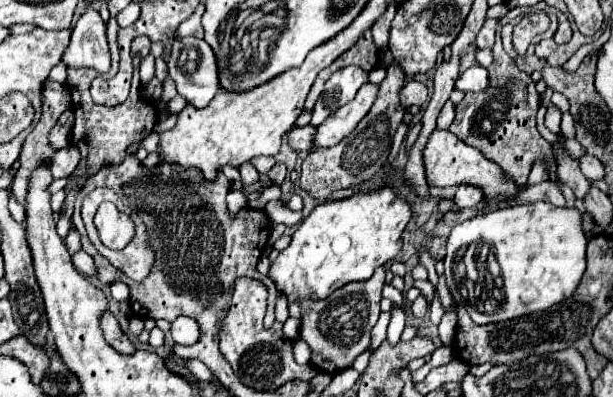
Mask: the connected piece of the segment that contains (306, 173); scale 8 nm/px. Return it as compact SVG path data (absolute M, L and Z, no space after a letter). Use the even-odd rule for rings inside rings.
M393 63L387 69L387 77L379 87L377 101L373 103L371 111L359 121L355 131L351 135L347 135L335 147L315 151L303 161L303 169L299 175L299 187L305 193L309 193L313 199L325 201L331 191L347 189L351 185L369 181L373 175L379 173L379 169L387 163L393 135L395 135L403 115L405 115L405 109L399 103L399 91L403 85L405 85L405 73L397 63Z

